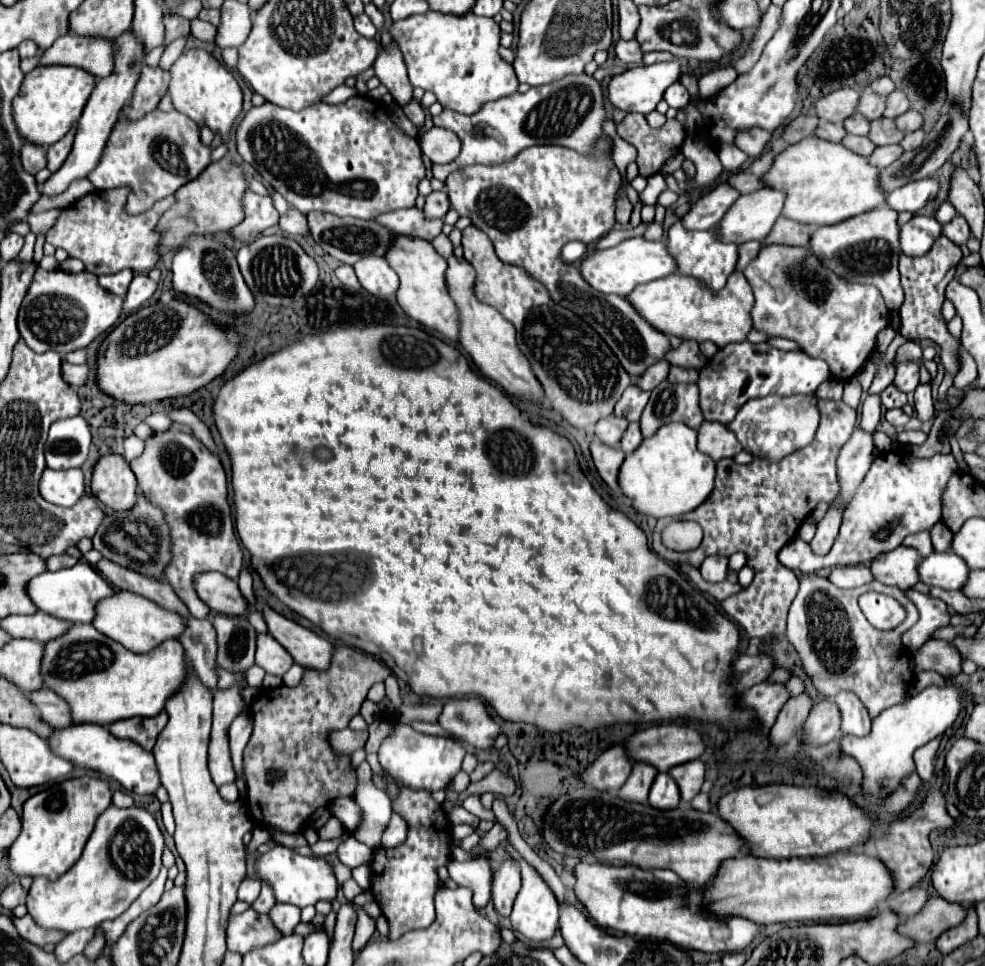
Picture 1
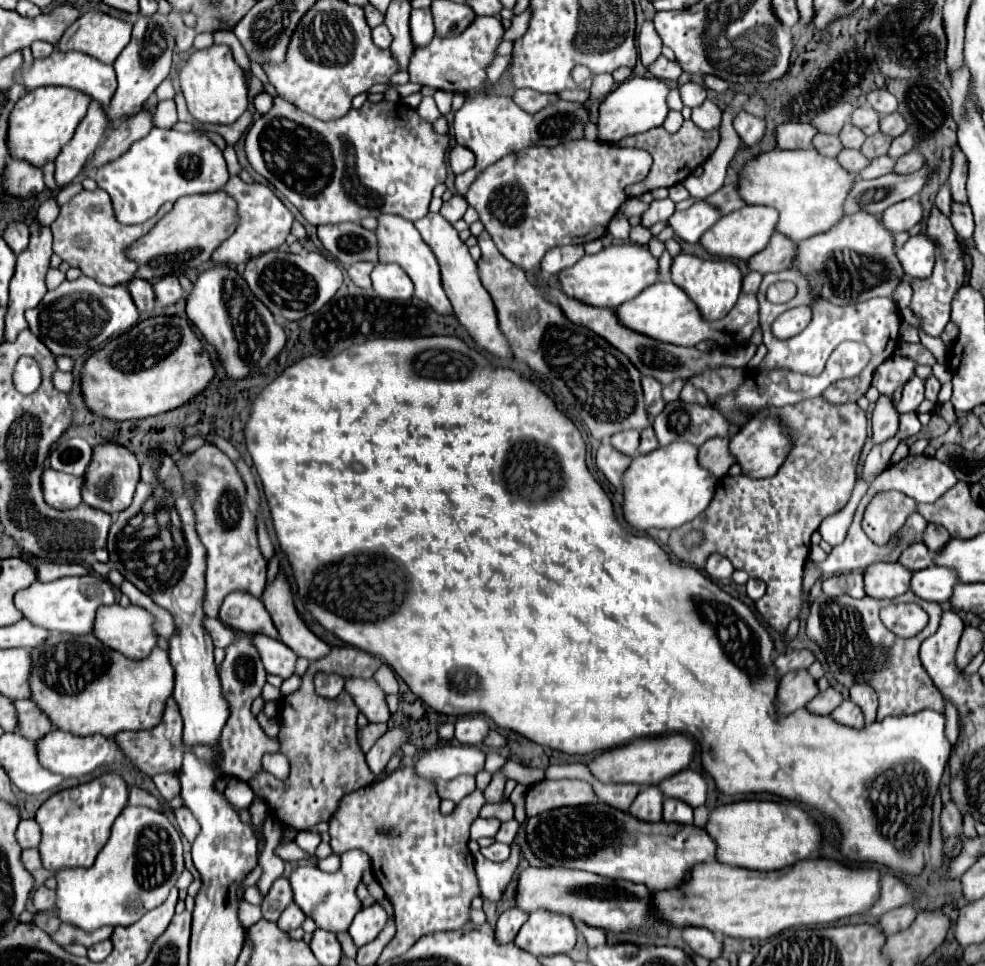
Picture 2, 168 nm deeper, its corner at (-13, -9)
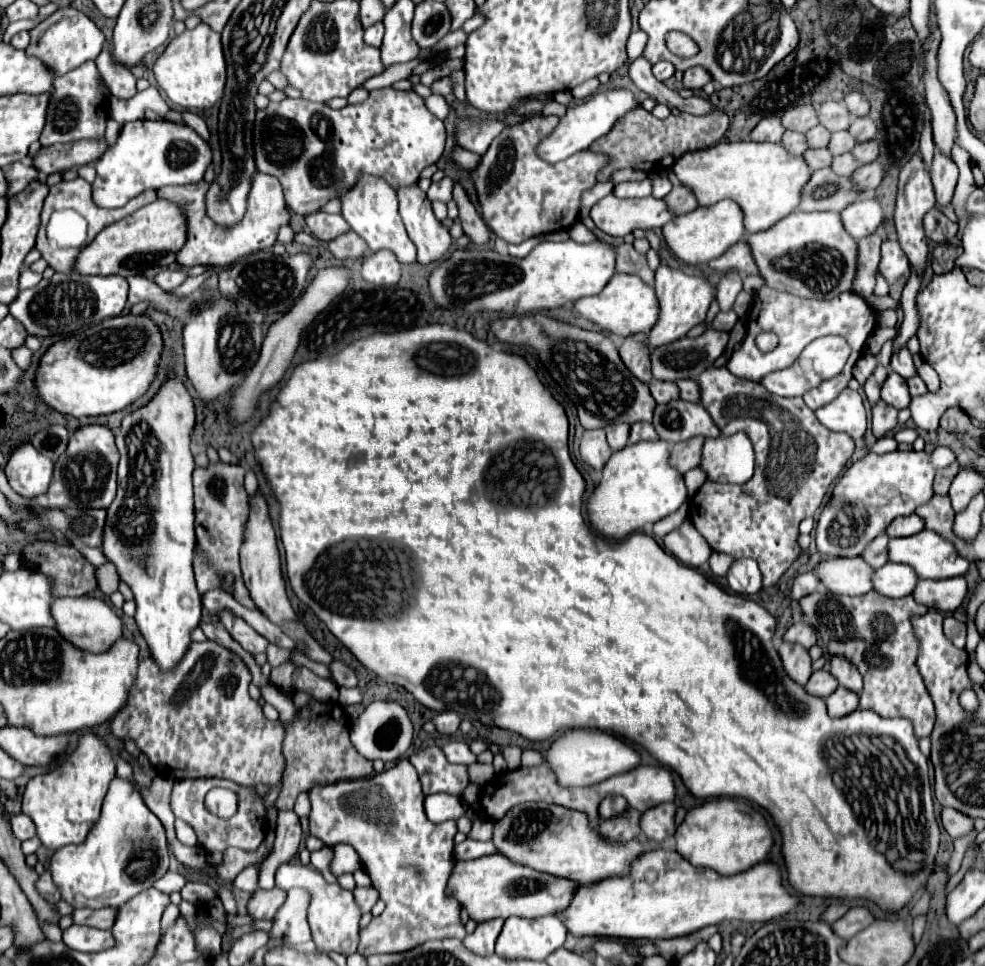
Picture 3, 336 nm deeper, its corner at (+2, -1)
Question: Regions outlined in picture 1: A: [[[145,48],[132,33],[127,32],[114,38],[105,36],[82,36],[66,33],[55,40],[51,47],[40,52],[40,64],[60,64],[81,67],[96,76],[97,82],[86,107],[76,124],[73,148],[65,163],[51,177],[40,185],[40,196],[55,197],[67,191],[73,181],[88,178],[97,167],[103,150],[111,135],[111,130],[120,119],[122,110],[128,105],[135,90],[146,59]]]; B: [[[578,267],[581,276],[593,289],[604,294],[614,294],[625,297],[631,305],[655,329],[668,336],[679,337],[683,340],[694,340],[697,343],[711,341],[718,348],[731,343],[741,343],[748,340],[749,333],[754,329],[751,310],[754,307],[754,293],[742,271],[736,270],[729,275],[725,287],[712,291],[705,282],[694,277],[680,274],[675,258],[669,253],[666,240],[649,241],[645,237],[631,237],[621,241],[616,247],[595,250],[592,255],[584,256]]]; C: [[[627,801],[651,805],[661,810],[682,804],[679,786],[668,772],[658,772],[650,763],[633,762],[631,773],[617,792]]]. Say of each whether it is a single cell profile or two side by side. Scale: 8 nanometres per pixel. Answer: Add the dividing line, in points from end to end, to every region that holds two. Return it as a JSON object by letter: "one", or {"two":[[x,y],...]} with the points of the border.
{"A":{"two":[[115,39],[113,68],[108,74],[97,79]]},"B":{"two":[[677,272],[675,271],[665,277],[639,284],[625,297]]},"C":{"two":[[658,772],[654,776],[647,793],[648,803]]}}

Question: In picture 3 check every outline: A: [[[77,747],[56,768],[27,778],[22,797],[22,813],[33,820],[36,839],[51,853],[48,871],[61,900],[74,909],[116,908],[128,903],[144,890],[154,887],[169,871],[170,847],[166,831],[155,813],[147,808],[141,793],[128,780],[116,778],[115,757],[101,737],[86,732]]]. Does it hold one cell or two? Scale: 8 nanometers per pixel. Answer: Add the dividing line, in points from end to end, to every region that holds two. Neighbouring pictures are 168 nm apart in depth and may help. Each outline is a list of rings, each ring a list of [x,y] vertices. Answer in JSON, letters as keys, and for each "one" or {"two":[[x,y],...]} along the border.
{"A":{"two":[[115,777],[104,795],[99,817],[84,841],[78,845],[61,847],[51,853]]}}

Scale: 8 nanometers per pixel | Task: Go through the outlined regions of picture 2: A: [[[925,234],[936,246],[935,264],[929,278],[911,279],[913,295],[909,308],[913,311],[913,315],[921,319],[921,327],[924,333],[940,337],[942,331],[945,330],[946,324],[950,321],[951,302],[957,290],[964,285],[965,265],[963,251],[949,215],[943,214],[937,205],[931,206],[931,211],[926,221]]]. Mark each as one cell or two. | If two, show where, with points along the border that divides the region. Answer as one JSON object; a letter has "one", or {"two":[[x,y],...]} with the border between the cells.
{"A":"one"}

